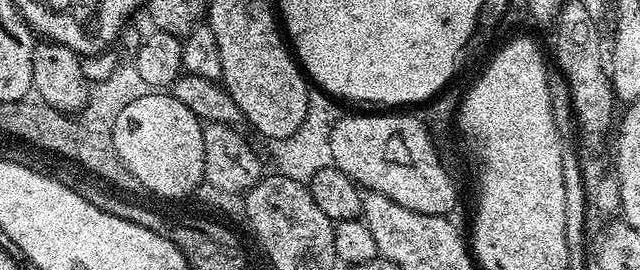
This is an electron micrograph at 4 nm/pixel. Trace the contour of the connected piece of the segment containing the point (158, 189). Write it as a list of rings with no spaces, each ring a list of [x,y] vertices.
[[[146,93],[127,104],[114,118],[111,138],[119,157],[123,157],[123,165],[127,165],[131,173],[135,173],[142,188],[153,190],[157,197],[163,199],[167,195],[181,195],[182,192],[190,192],[202,186],[205,179],[203,123],[172,93]]]

